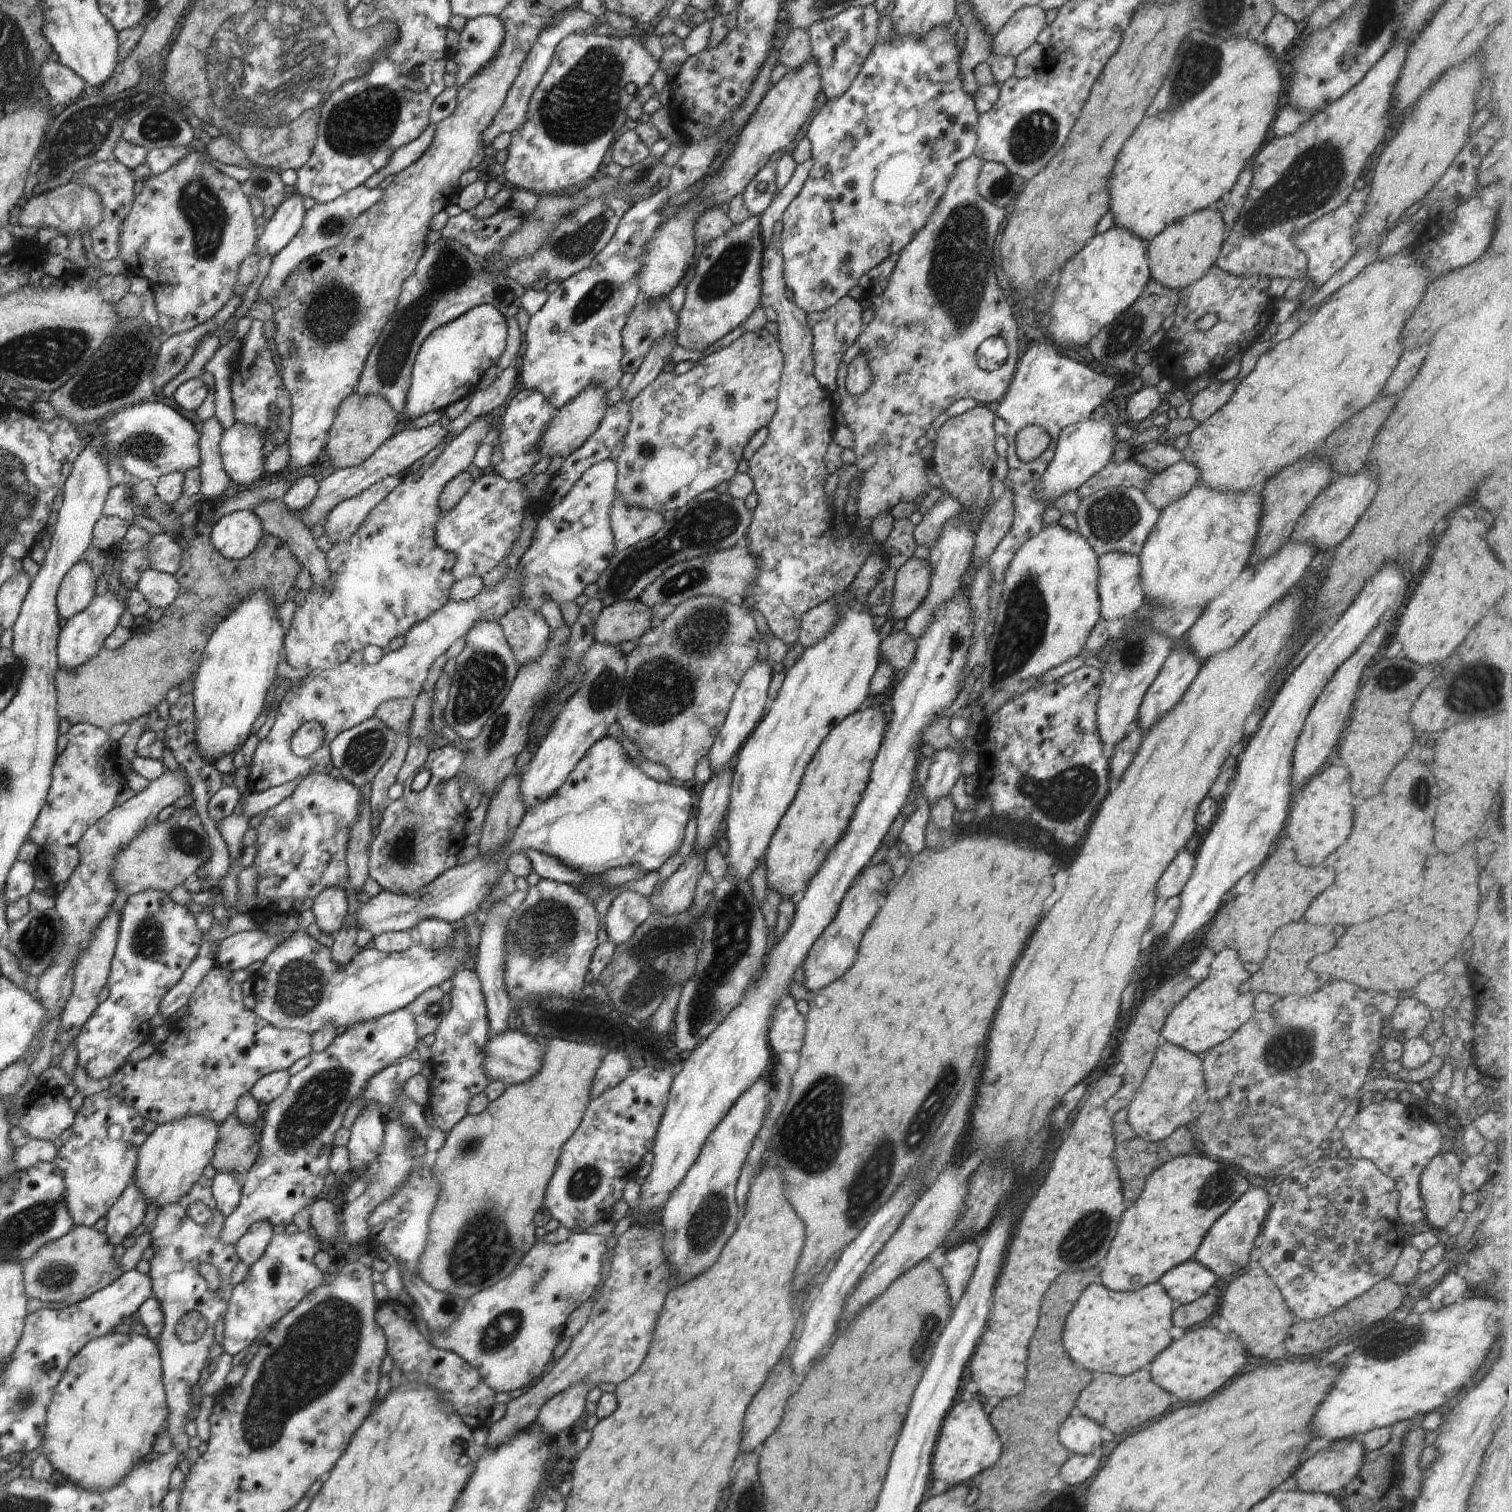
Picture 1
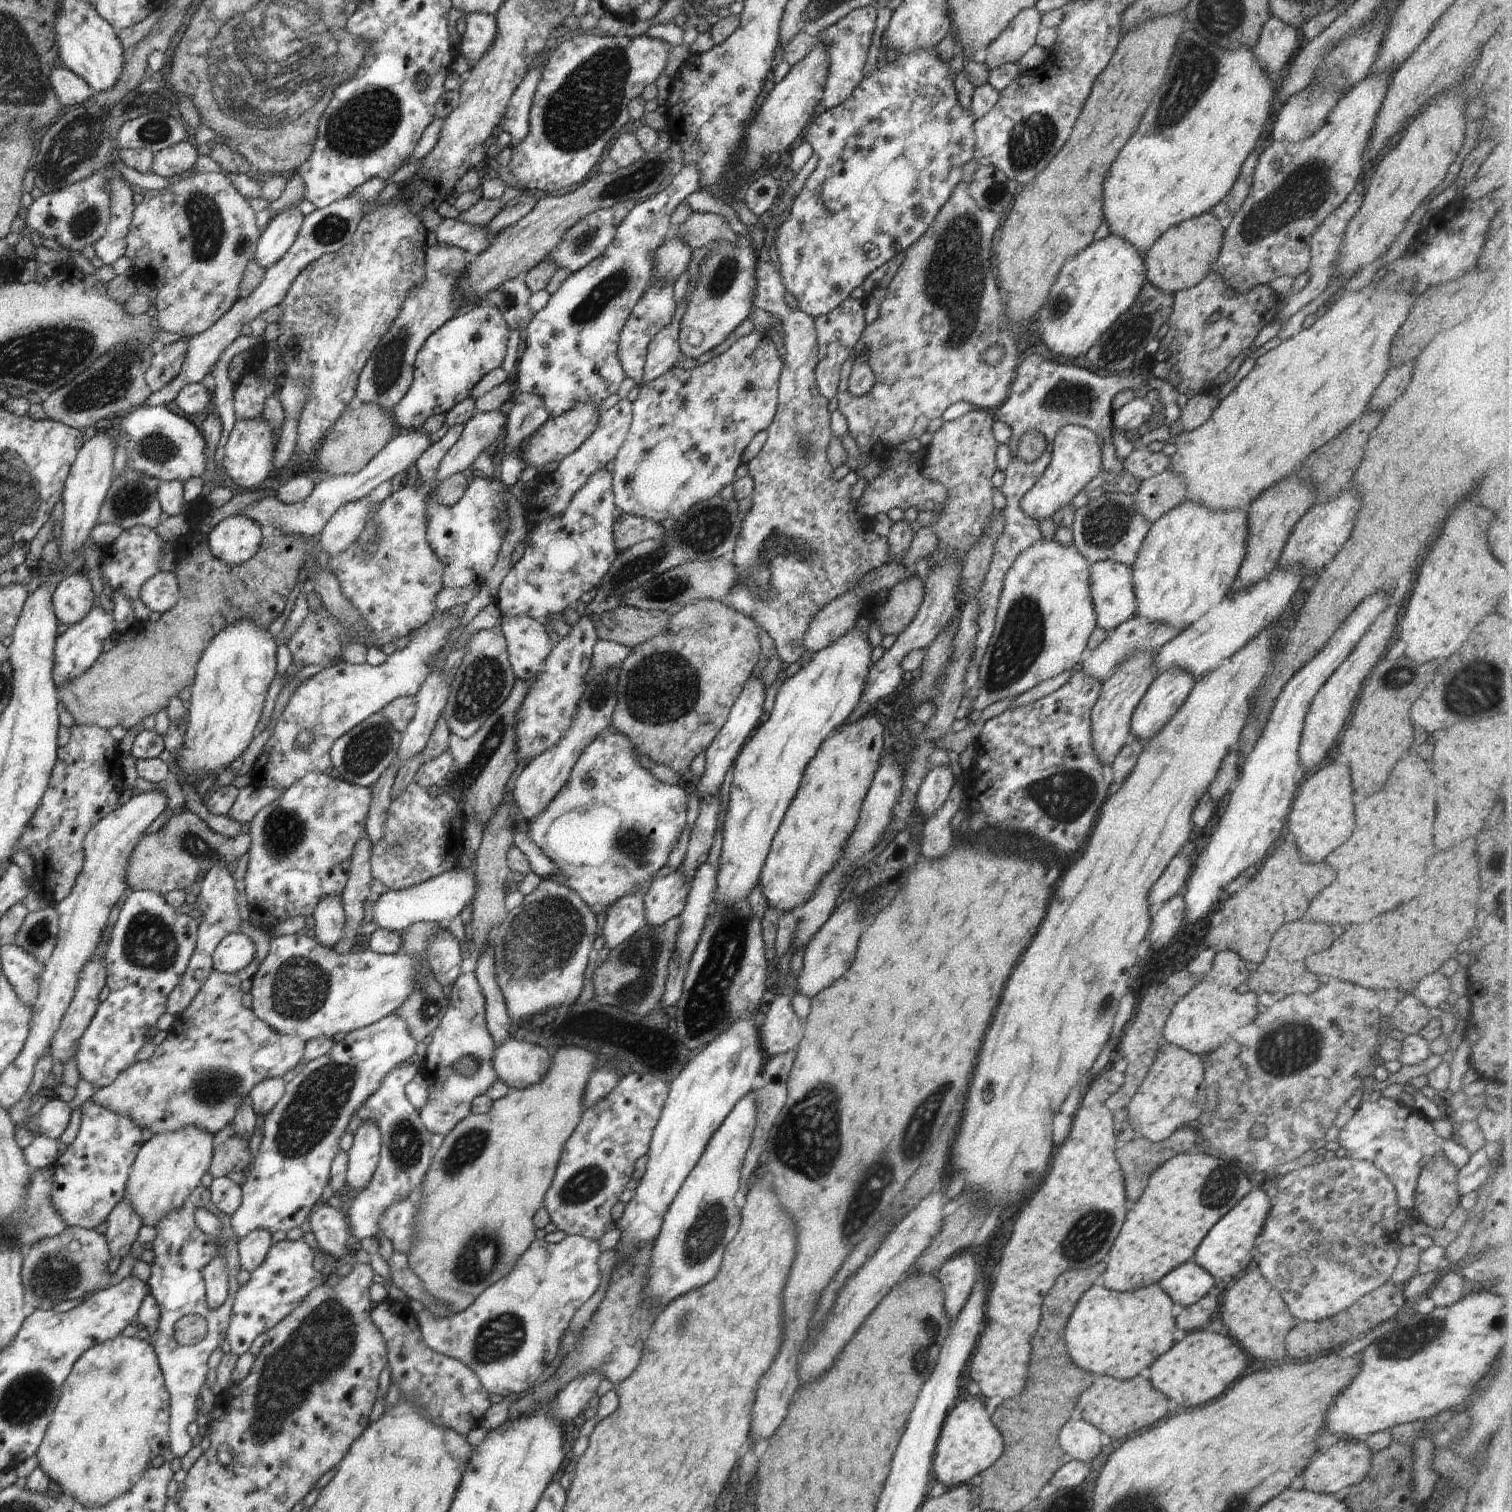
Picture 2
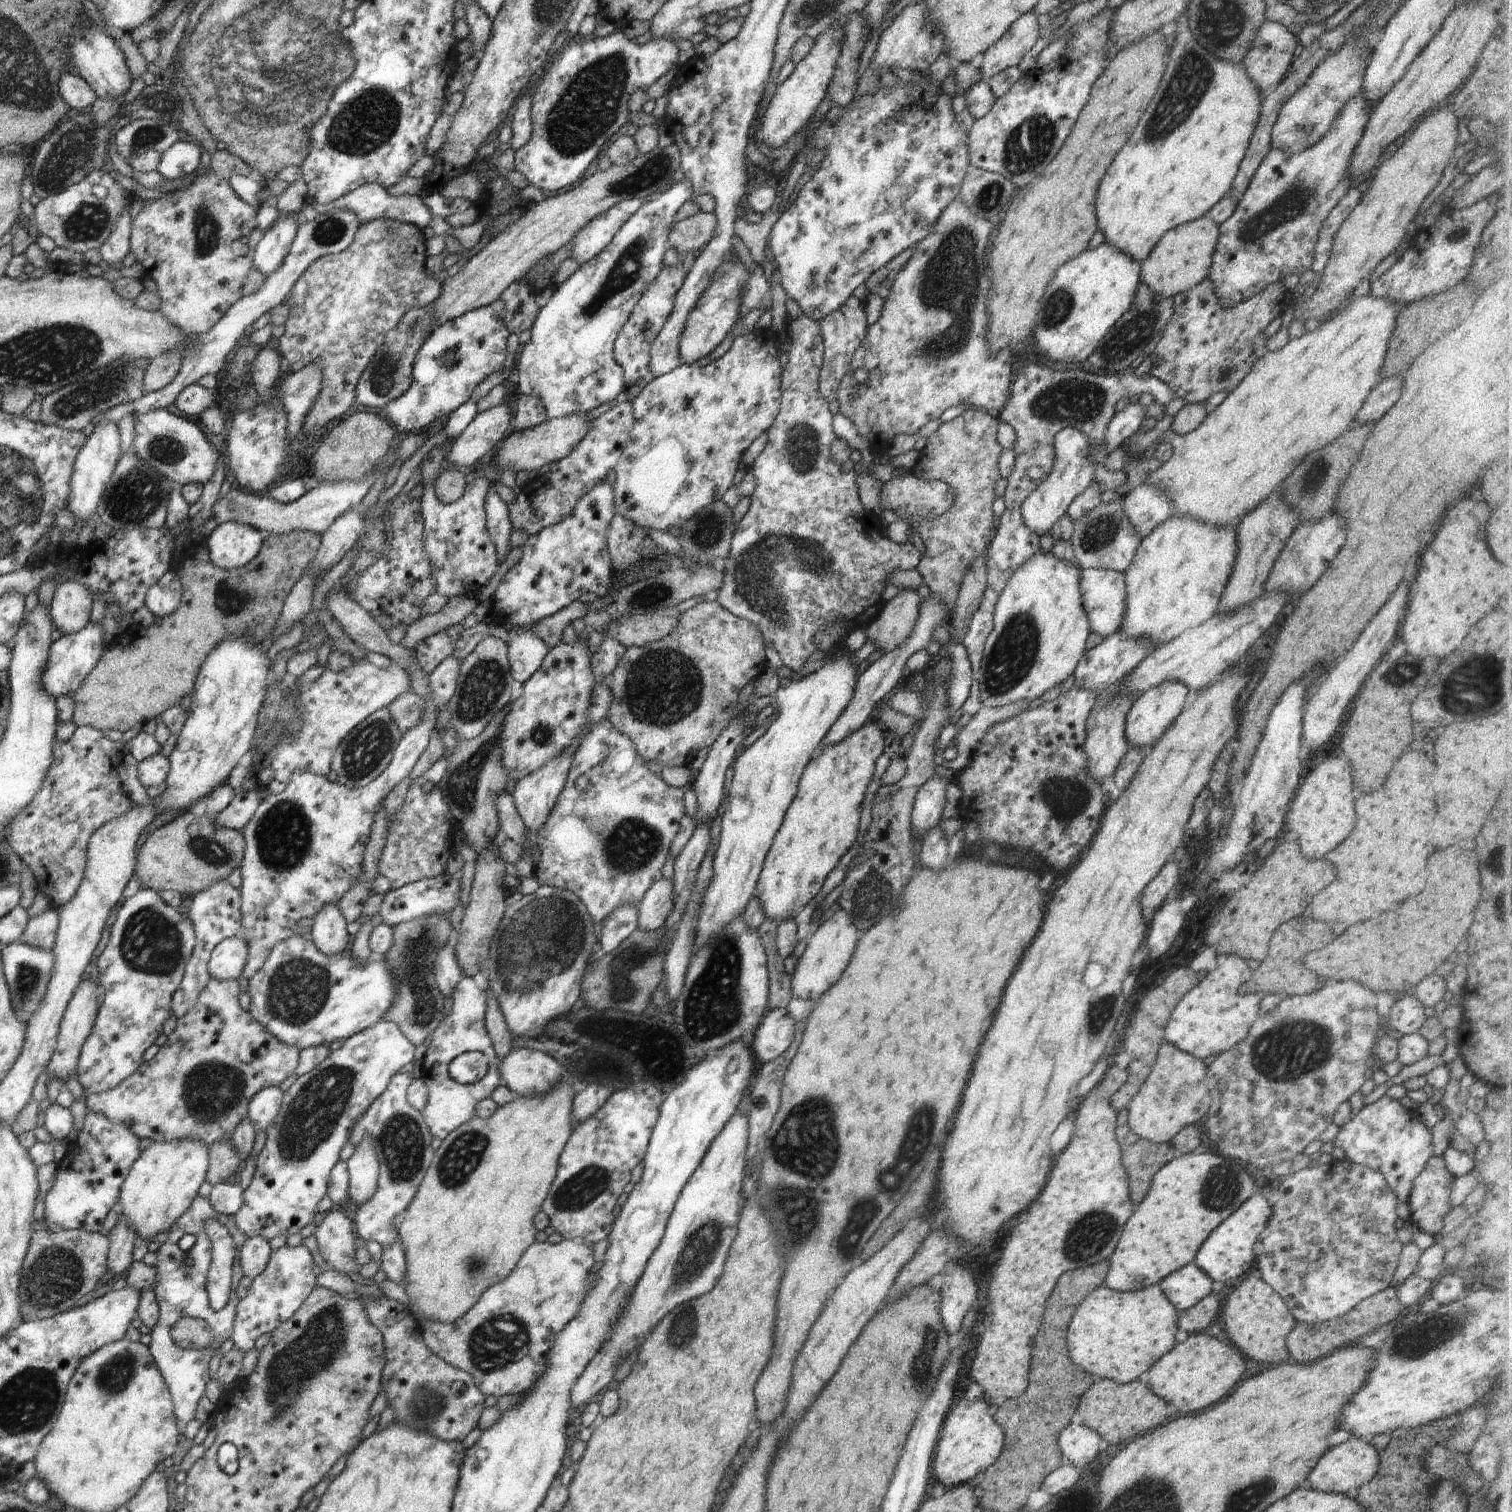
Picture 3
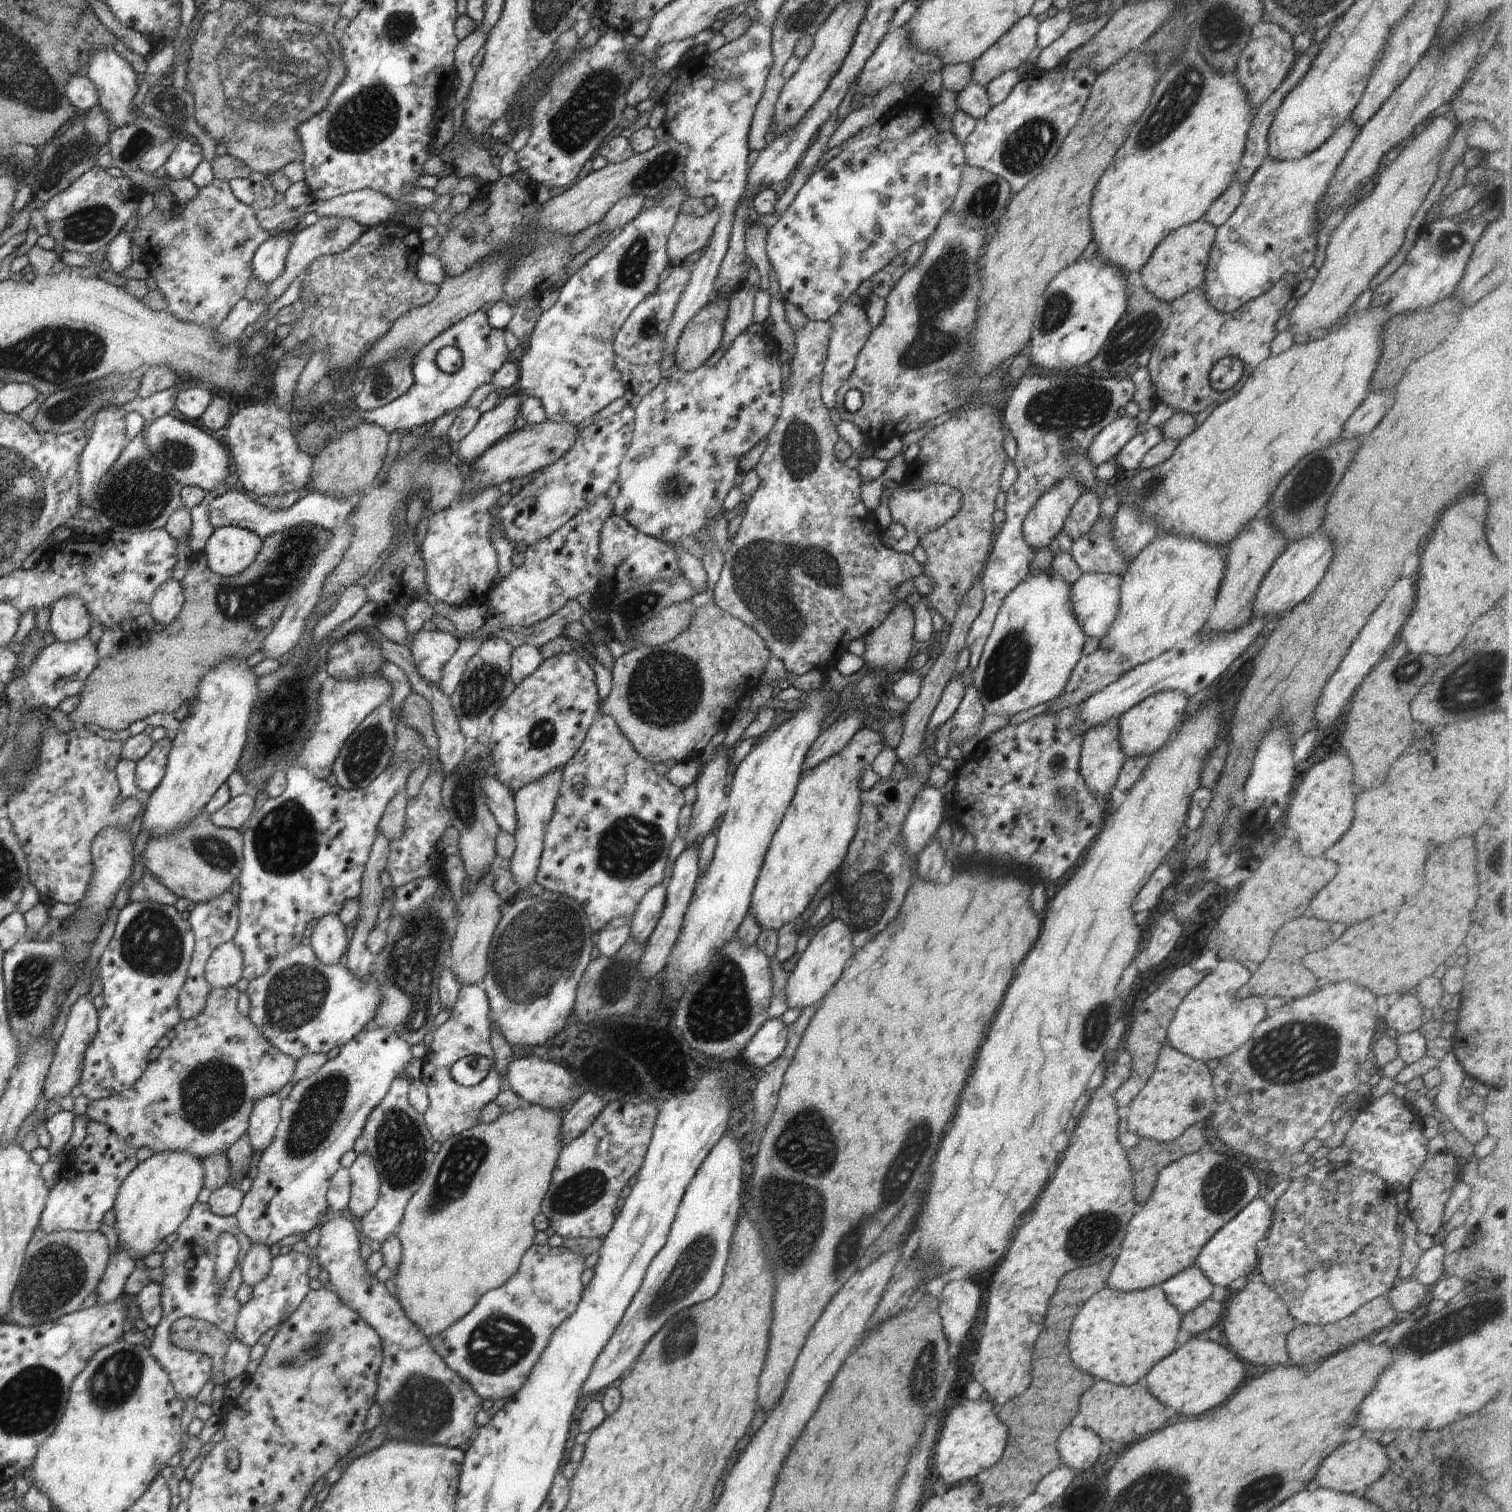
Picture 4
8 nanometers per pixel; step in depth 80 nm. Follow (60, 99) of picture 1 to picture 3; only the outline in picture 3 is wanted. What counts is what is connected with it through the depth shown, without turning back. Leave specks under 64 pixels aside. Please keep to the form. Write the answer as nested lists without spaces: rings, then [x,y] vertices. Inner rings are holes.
[[[65,72],[59,77],[58,88],[62,98],[75,112],[84,112],[97,100],[96,93],[80,76]]]

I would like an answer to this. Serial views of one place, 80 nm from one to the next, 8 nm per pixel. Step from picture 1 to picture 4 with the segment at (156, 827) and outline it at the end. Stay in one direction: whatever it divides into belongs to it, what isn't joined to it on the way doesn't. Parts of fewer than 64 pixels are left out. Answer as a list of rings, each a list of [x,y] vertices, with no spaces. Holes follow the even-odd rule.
[[[203,812],[184,828],[172,830],[166,836],[150,837],[142,855],[144,871],[154,876],[154,880],[158,880],[162,886],[174,892],[181,904],[208,902],[229,890],[234,880],[239,879],[243,866],[243,834],[238,829],[217,828],[212,824],[210,816]]]

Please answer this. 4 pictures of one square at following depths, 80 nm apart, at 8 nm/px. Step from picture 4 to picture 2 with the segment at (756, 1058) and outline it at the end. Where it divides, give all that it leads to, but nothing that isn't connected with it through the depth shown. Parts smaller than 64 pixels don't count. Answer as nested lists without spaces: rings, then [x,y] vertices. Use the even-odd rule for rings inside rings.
[[[784,992],[768,997],[764,1007],[764,1024],[759,1028],[759,1037],[767,1058],[796,1049],[802,1040],[804,1021],[796,1017],[791,997]]]

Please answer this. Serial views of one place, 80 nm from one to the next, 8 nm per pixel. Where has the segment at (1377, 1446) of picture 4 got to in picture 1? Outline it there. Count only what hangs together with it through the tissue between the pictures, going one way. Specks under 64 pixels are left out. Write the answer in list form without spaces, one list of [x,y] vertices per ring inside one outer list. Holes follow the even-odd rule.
[[[1357,1438],[1332,1441],[1326,1450],[1316,1452],[1295,1470],[1293,1475],[1298,1481],[1297,1490],[1332,1495],[1332,1492],[1336,1492],[1336,1490],[1345,1489],[1361,1471],[1365,1454],[1366,1450]]]

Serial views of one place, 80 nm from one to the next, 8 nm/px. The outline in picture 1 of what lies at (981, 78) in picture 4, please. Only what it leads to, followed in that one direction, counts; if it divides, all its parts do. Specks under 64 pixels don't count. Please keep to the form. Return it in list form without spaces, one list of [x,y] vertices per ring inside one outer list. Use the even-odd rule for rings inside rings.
[[[1038,5],[1017,10],[991,38],[991,52],[1000,57],[1016,58],[1030,48],[1046,25],[1046,11]]]

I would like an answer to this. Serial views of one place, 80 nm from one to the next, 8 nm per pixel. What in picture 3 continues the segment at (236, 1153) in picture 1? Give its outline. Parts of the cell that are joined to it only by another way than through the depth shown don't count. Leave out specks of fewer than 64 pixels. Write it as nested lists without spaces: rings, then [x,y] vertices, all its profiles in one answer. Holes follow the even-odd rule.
[[[229,1140],[216,1141],[209,1146],[209,1165],[205,1181],[213,1186],[228,1182],[241,1162]]]

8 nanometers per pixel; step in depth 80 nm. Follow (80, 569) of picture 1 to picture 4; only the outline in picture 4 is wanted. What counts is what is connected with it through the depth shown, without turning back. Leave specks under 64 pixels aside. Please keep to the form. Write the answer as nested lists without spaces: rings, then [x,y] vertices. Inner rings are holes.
[[[64,596],[52,606],[49,631],[57,642],[76,642],[89,634],[92,623],[80,596]]]

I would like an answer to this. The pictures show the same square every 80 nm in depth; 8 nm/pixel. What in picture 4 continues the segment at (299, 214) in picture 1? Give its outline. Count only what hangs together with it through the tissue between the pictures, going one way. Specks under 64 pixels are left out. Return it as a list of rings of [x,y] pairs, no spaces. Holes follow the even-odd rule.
[[[290,226],[284,227],[270,234],[270,238],[258,246],[253,257],[252,268],[252,275],[256,276],[258,280],[270,284],[284,272],[292,244],[290,228]]]

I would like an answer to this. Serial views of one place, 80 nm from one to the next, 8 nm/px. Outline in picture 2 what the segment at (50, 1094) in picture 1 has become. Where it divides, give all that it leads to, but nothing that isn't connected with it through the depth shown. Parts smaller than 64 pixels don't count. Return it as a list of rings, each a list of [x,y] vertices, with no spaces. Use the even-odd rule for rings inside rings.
[[[52,1098],[47,1104],[39,1111],[32,1121],[38,1124],[39,1132],[34,1132],[44,1135],[51,1139],[57,1139],[62,1136],[62,1133],[68,1128],[70,1122],[70,1114],[72,1109],[64,1101]]]

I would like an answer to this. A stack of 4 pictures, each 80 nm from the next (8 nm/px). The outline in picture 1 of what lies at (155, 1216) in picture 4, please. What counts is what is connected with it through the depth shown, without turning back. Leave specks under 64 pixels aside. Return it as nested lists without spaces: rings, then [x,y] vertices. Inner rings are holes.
[[[198,1115],[186,1116],[177,1121],[158,1125],[139,1148],[133,1181],[142,1193],[145,1203],[156,1204],[159,1210],[167,1204],[177,1203],[190,1192],[203,1176],[204,1168],[211,1164],[220,1123]]]

